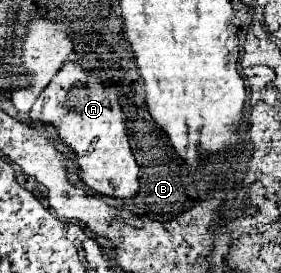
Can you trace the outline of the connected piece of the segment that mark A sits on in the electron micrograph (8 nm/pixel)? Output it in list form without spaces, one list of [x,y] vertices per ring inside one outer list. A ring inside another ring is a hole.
[[[65,62],[53,80],[43,88],[43,92],[37,96],[31,112],[33,122],[49,122],[59,128],[59,138],[67,142],[73,152],[77,154],[77,164],[81,168],[81,178],[87,182],[87,186],[99,194],[117,196],[117,198],[131,198],[139,190],[139,166],[133,158],[129,136],[127,136],[127,118],[123,114],[121,102],[119,102],[119,88],[99,70],[85,68],[79,62]]]

